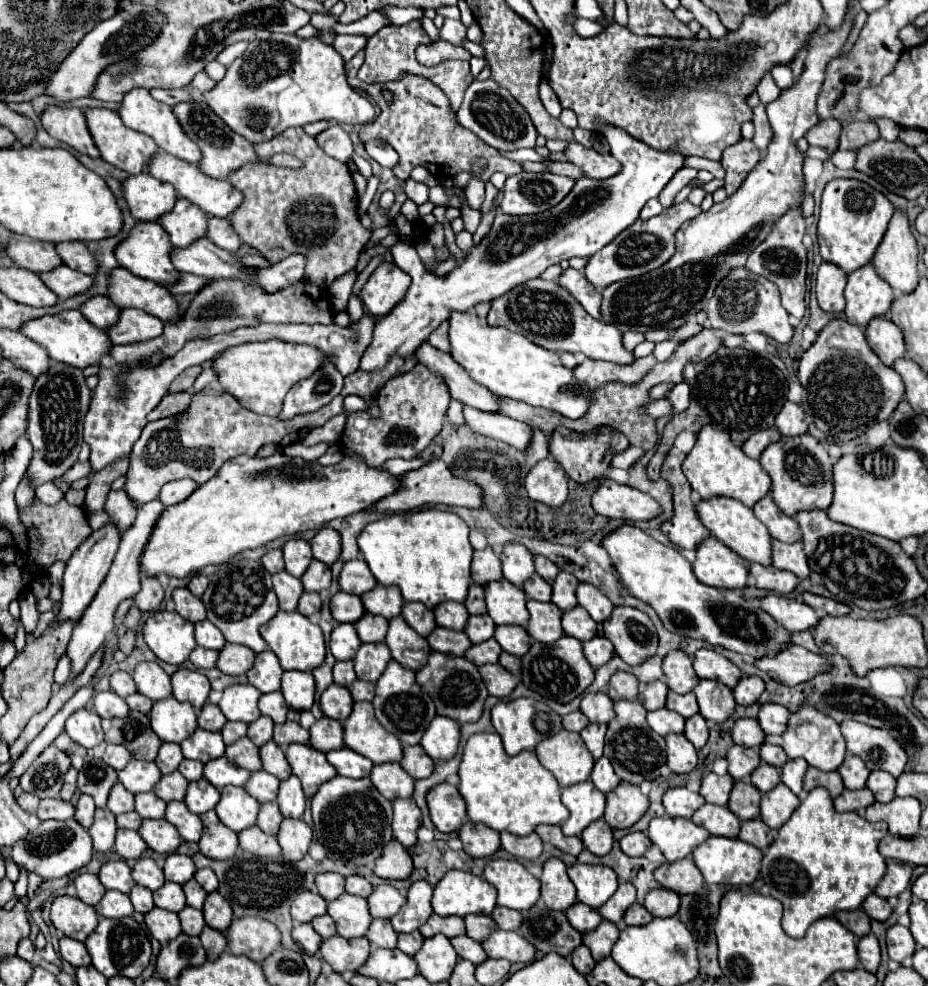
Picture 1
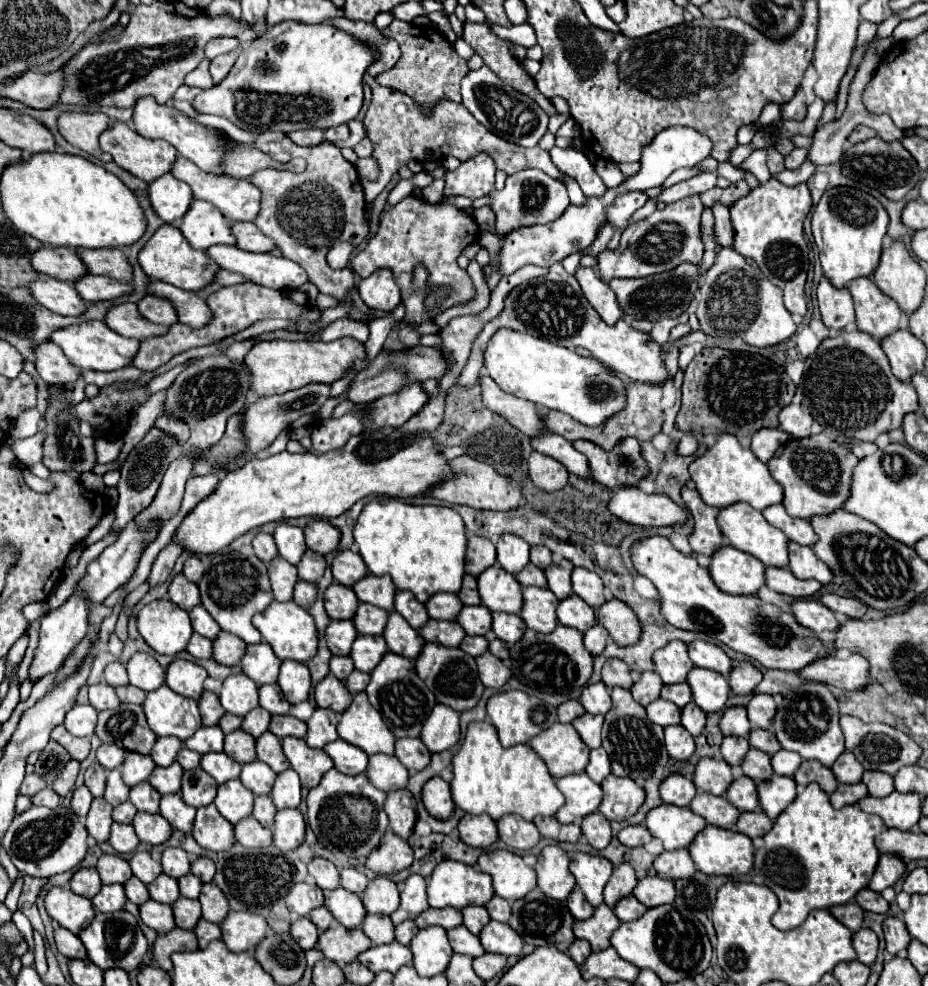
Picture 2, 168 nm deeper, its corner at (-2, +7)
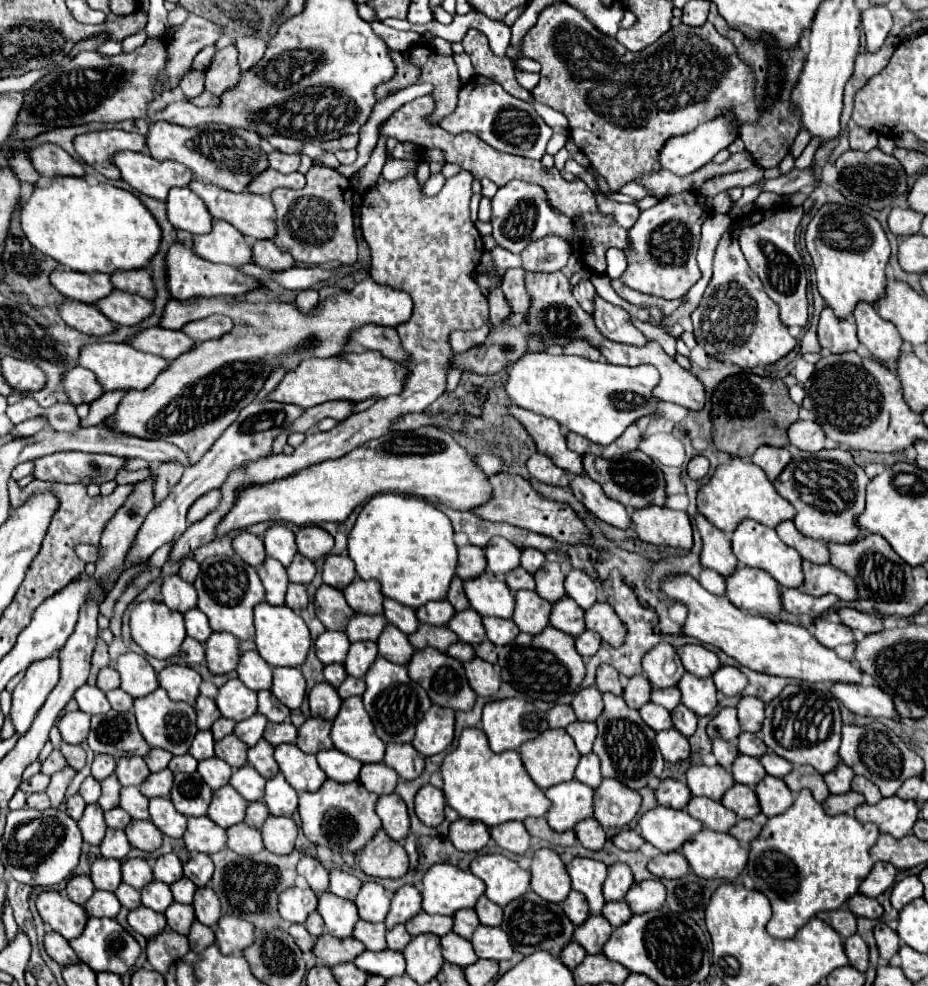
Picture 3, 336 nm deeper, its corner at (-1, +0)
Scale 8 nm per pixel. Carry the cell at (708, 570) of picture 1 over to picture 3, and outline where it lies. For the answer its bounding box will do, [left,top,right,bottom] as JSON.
[727,568,783,616]

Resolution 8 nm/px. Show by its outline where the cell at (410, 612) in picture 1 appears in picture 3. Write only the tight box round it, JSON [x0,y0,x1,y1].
[383,598,419,634]

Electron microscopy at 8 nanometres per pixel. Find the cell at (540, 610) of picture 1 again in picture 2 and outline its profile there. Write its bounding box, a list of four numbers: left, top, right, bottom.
[520,587,560,633]

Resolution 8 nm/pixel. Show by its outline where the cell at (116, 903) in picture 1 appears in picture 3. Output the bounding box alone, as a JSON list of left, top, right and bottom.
[85,890,121,918]

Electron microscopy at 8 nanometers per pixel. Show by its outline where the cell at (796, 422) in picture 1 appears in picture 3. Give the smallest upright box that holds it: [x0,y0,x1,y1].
[789,422,825,452]

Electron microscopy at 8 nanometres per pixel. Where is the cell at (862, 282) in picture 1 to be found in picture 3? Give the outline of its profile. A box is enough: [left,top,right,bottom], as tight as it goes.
[853,302,903,362]

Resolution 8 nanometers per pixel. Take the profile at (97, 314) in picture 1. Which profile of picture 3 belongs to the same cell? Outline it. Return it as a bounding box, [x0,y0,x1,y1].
[127,328,195,360]

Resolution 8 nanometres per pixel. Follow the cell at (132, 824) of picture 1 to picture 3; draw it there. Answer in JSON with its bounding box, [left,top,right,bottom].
[105,808,131,828]

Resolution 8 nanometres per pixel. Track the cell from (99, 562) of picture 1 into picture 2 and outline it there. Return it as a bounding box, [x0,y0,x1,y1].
[30,593,90,681]

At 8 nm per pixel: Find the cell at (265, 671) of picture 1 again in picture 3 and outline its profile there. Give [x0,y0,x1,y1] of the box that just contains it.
[237,650,271,692]

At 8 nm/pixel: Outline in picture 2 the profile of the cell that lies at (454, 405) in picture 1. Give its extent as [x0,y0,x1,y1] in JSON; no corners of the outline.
[458,263,688,389]

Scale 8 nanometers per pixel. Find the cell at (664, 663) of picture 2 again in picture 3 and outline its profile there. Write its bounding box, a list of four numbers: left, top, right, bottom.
[643,642,685,688]

